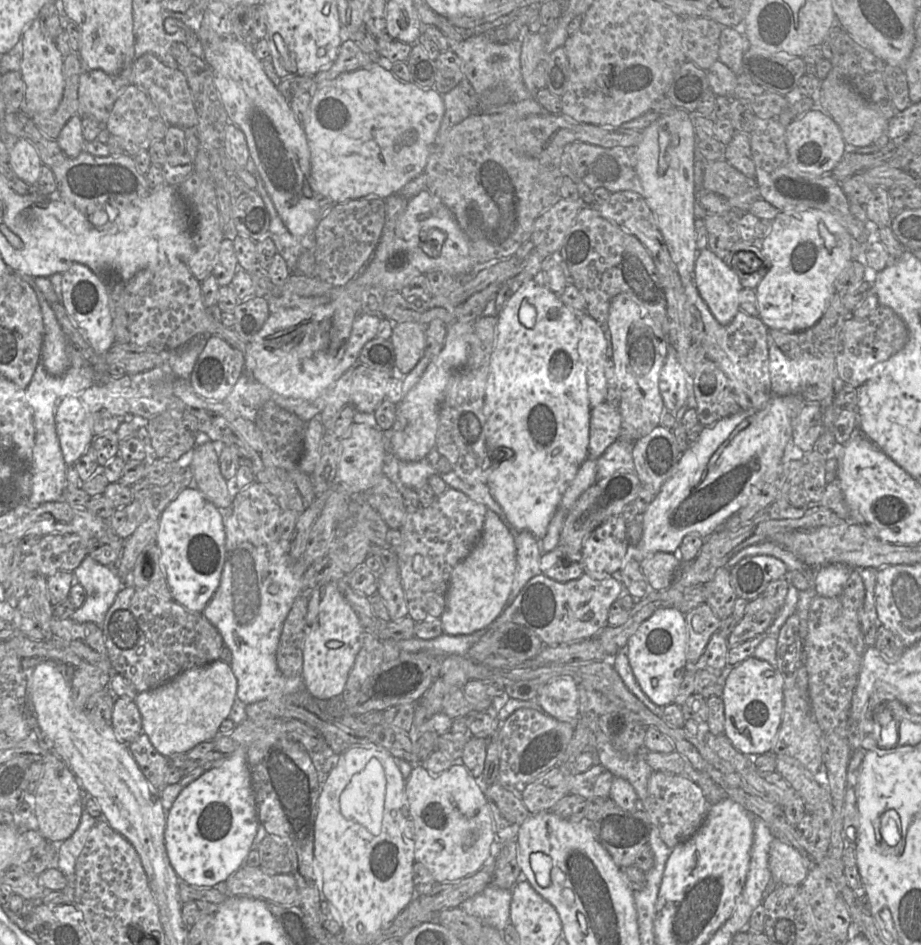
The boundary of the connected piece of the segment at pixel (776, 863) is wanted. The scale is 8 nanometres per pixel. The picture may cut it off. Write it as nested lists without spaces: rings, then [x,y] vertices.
[[[774,838],[769,866],[776,884],[801,885],[810,870],[810,860],[794,847]]]

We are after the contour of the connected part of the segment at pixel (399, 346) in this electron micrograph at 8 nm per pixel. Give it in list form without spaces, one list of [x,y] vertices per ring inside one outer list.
[[[414,321],[394,324],[390,341],[399,374],[408,374],[424,355],[425,330],[426,325]]]

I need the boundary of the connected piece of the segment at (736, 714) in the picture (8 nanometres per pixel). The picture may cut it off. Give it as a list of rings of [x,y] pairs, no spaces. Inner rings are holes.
[[[750,657],[733,667],[722,689],[724,735],[744,755],[772,753],[783,715],[784,679],[778,669],[766,661]]]

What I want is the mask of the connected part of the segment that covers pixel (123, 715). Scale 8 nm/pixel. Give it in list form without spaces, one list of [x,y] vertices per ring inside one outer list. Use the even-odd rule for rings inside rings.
[[[116,697],[109,722],[117,737],[126,744],[134,741],[142,731],[142,718],[134,700]]]

